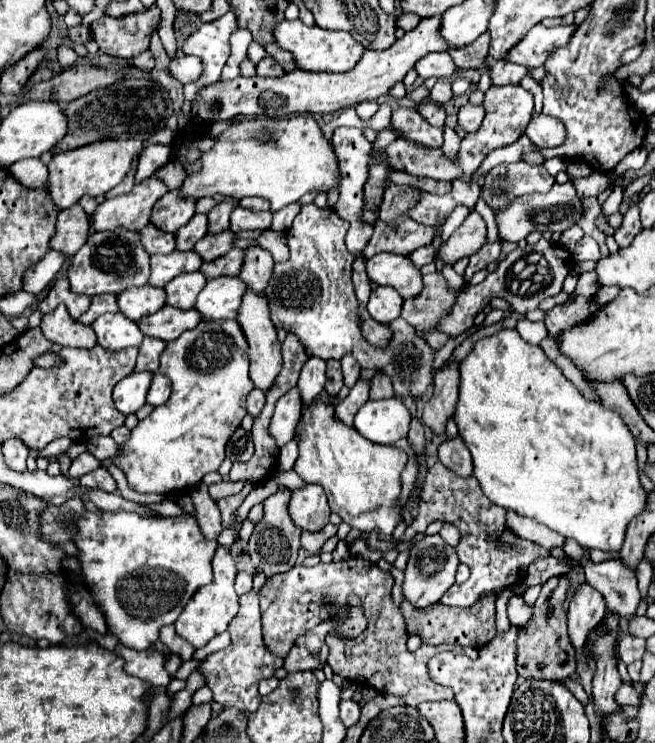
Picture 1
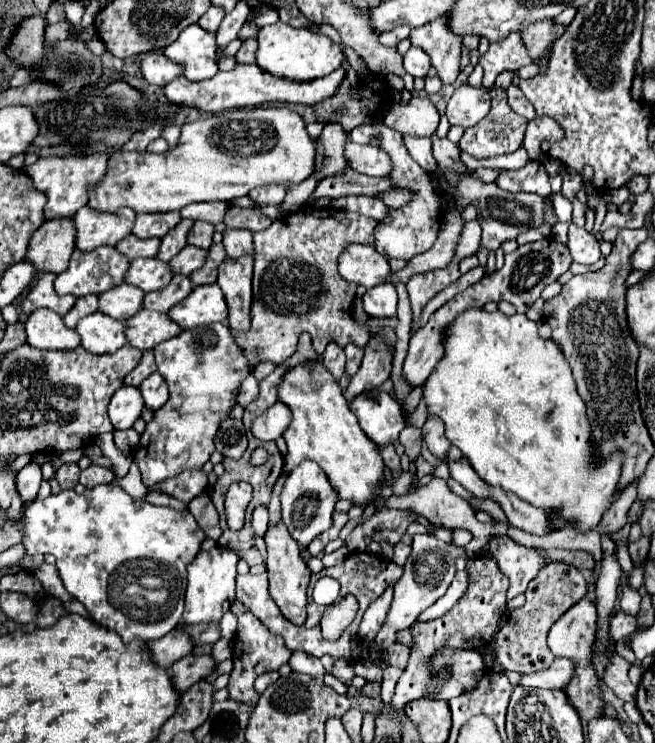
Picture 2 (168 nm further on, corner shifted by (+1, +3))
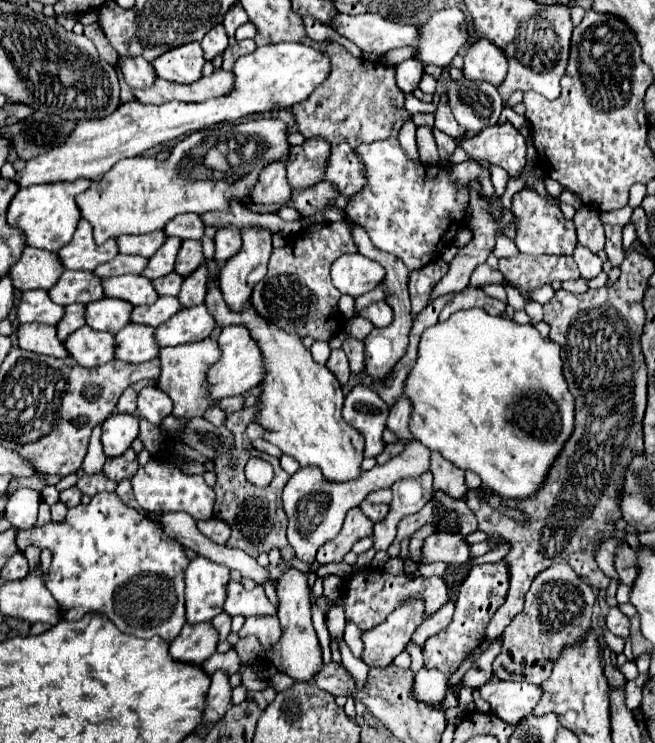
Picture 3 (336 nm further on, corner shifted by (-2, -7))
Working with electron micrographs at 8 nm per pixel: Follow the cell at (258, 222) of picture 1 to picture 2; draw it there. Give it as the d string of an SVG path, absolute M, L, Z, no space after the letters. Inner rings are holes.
M199 202L193 206L185 206L185 210L179 210L179 214L181 214L181 218L189 218L189 220L221 224L227 208L229 208L227 202Z

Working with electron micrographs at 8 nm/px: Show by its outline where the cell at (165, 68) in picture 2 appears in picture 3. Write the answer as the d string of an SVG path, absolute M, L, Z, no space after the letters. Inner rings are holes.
M118 58L118 64L122 66L124 80L130 88L148 88L156 80L156 72L152 64L144 58Z

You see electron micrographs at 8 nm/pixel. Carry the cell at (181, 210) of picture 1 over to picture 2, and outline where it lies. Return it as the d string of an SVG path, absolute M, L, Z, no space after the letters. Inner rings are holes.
M139 214L135 218L131 234L137 238L163 238L177 222L181 220L177 214Z

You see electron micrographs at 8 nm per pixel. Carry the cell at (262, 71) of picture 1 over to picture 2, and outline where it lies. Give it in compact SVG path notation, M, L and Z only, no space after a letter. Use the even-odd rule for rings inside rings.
M255 38L243 40L239 52L235 54L237 64L255 64L255 50L257 50L257 40Z

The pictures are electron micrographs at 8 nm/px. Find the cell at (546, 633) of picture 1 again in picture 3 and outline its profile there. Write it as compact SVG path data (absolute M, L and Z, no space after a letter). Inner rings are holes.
M554 564L546 572L540 572L526 594L524 610L502 634L502 650L494 660L494 676L498 680L526 680L532 684L548 680L560 650L576 642L590 628L594 602L594 590L568 564Z

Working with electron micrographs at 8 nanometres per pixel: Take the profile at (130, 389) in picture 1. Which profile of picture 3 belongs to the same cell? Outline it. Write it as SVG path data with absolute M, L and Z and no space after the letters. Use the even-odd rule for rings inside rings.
M112 414L102 424L102 446L108 458L120 456L132 440L138 436L138 416L136 414Z

